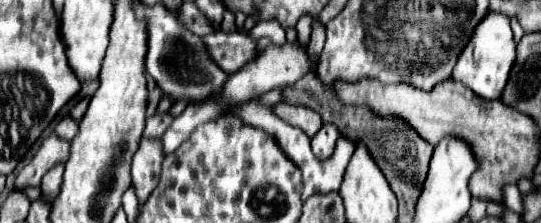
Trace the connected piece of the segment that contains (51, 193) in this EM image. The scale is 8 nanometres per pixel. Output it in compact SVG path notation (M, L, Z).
M57 164L57 168L51 168L51 170L45 174L43 182L41 182L41 200L52 203L60 192L62 180L63 166Z

